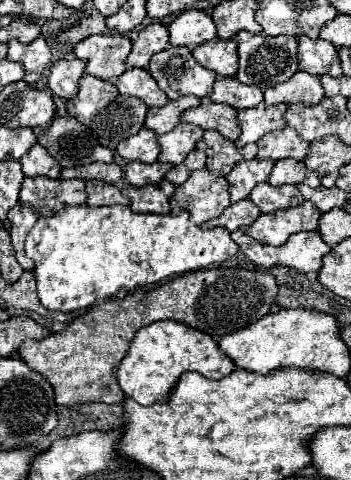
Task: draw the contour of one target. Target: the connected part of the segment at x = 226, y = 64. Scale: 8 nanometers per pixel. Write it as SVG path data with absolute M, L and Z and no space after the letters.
M214 38L214 40L194 48L192 56L196 56L196 60L204 68L214 70L222 78L236 76L236 70L238 70L238 48L236 48L234 40Z

